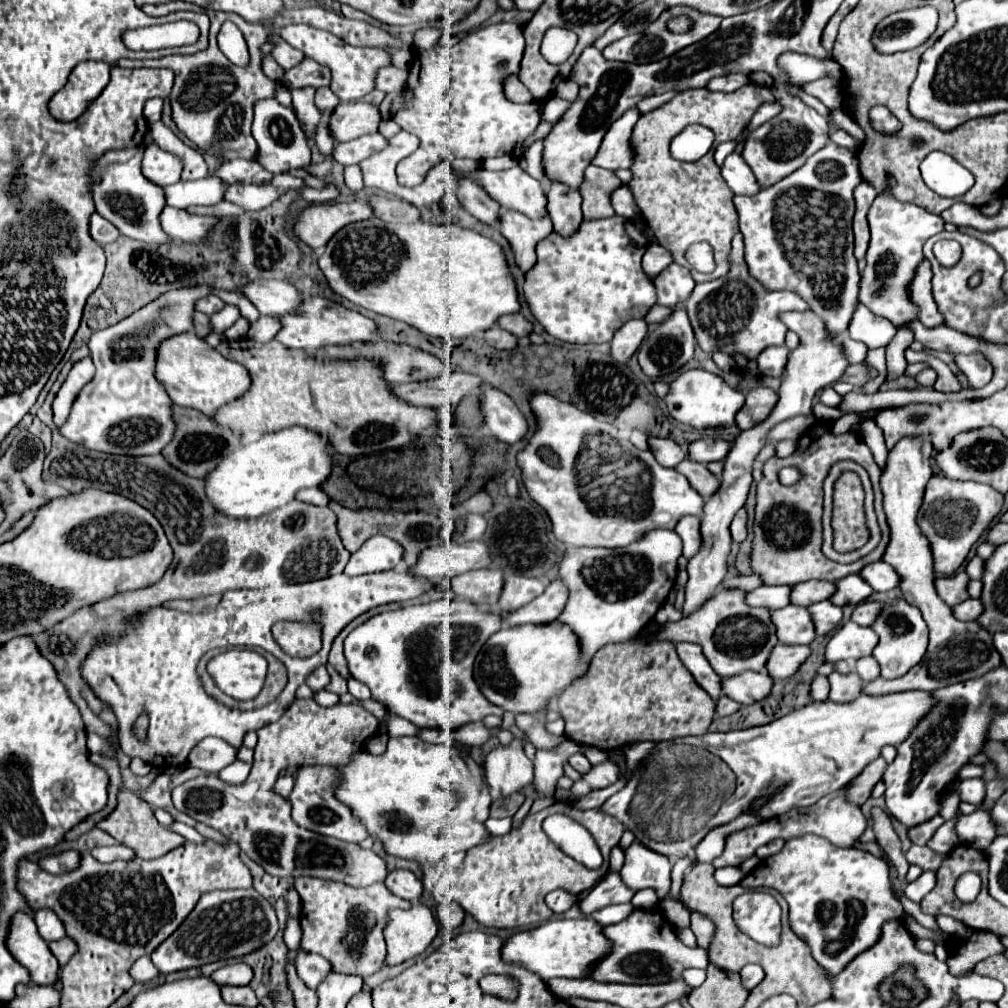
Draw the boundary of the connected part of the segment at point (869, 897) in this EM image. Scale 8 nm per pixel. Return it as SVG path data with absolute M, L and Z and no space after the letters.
M817 835L797 837L785 843L785 849L763 859L743 881L745 889L771 887L777 889L785 901L789 903L789 923L791 929L801 937L807 945L811 945L811 953L819 965L829 969L833 975L841 973L849 961L853 961L859 953L871 949L881 939L881 929L887 921L897 921L905 917L903 905L891 891L889 869L887 863L869 851L863 849L841 849L831 845L827 839Z

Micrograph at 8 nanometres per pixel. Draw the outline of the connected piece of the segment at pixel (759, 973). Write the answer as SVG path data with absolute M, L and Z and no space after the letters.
M753 963L753 965L745 965L741 969L741 979L743 979L745 989L753 989L757 983L763 981L763 977L765 977L765 971L763 971L761 965Z

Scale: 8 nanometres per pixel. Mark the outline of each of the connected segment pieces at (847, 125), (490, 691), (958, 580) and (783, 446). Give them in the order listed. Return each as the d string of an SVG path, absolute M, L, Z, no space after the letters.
M843 109L833 111L831 123L833 123L833 125L837 125L839 129L845 129L845 131L853 133L853 137L857 137L859 141L865 141L865 131L863 131L863 129L861 129L853 119L851 119L851 117L847 117L847 115L843 113Z
M559 621L543 623L543 625L515 625L501 629L489 641L483 645L481 653L475 661L473 677L481 689L481 693L497 707L503 707L511 713L539 713L549 705L551 699L557 699L565 687L569 687L573 681L581 679L589 669L589 657L585 657L579 637L571 631L569 625L563 625Z
M961 567L961 571L957 571L953 577L937 577L937 579L935 579L937 593L939 593L941 599L943 599L945 603L949 603L951 607L953 607L953 605L959 605L959 603L963 603L963 601L969 599L967 583L969 583L969 575L965 573L963 567Z
M783 439L783 441L777 443L777 455L779 457L789 457L789 455L793 455L797 451L797 447L799 447L799 441Z

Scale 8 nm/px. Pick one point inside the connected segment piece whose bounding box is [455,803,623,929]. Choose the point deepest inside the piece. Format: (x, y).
(503, 884)

